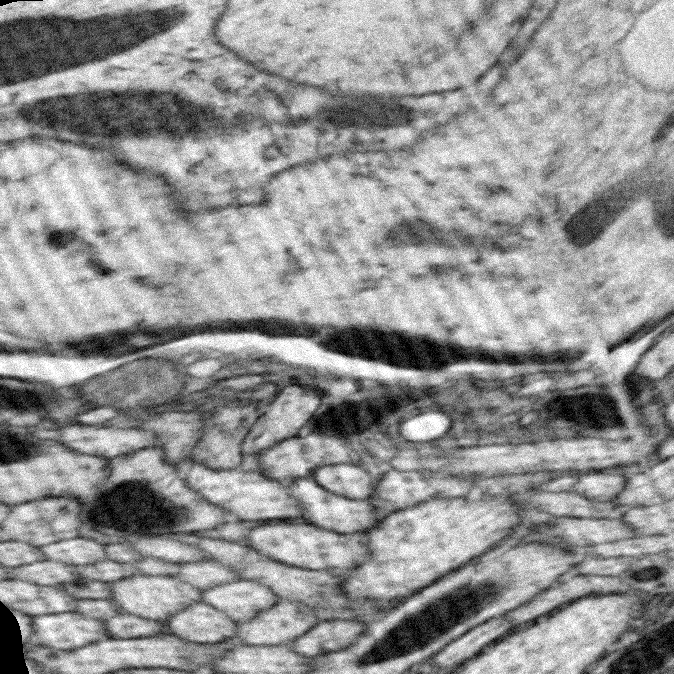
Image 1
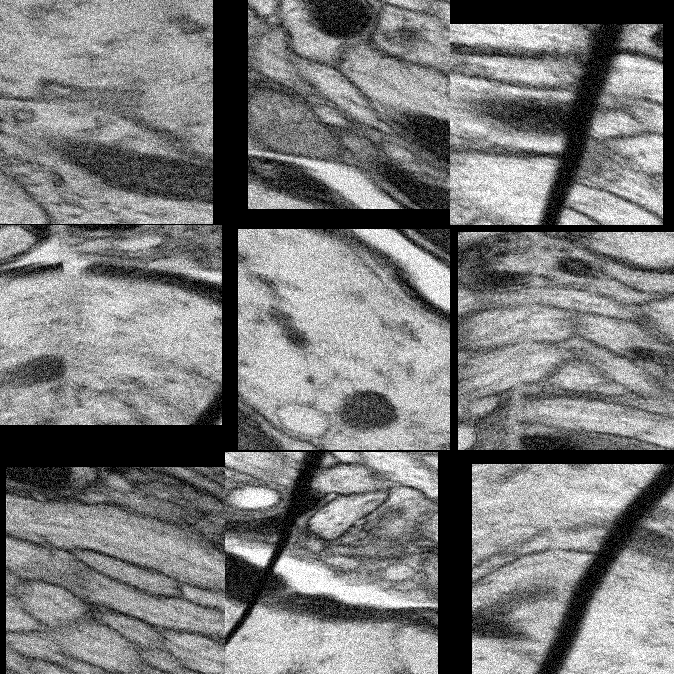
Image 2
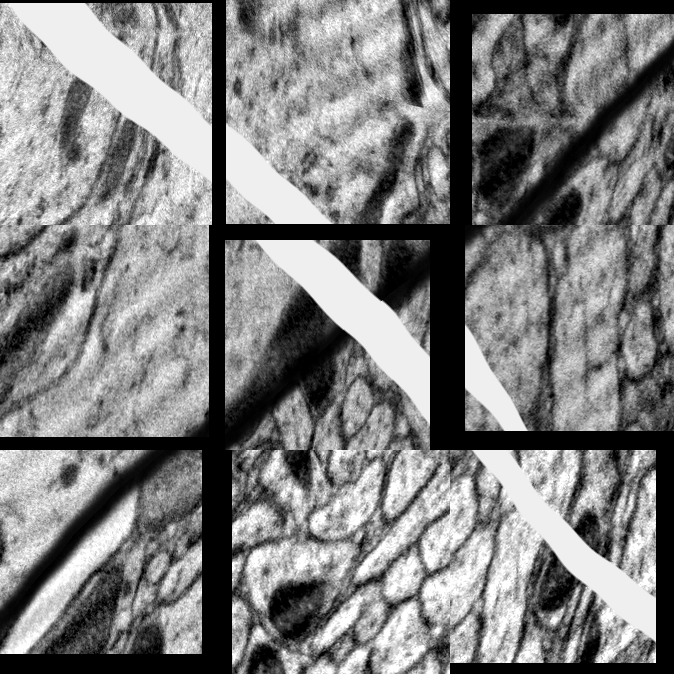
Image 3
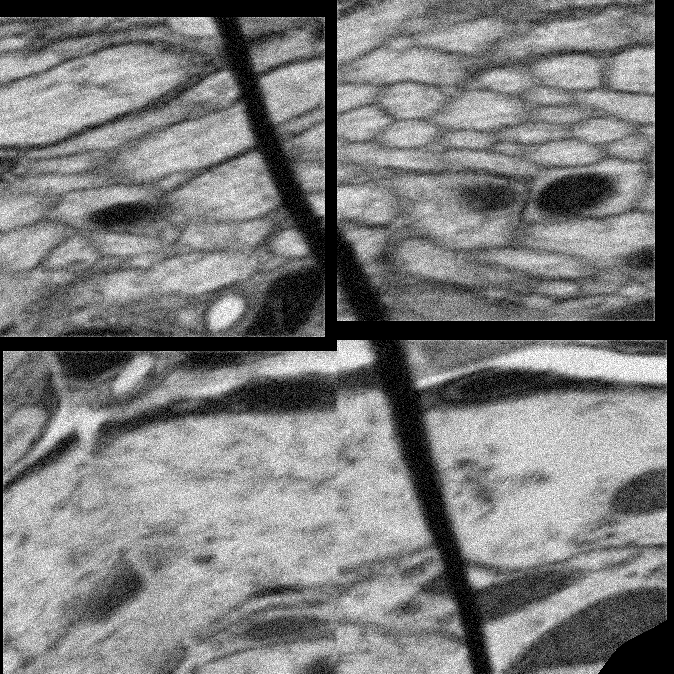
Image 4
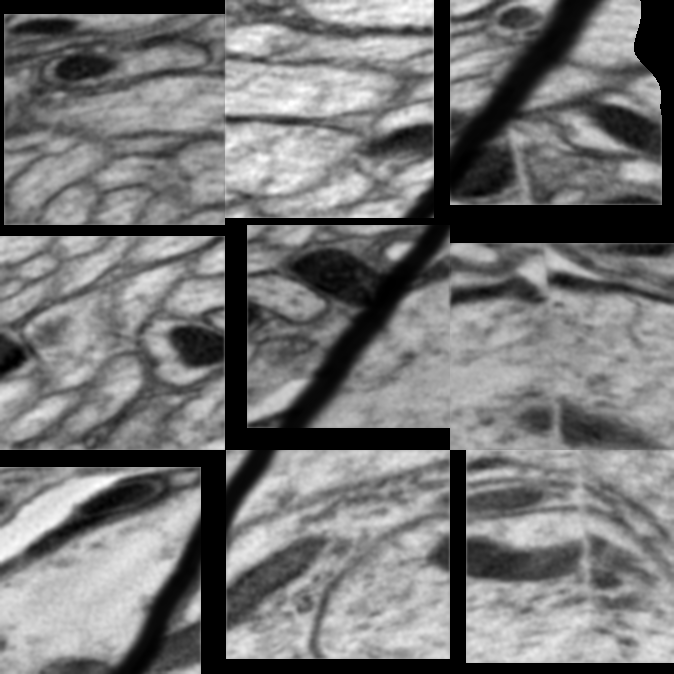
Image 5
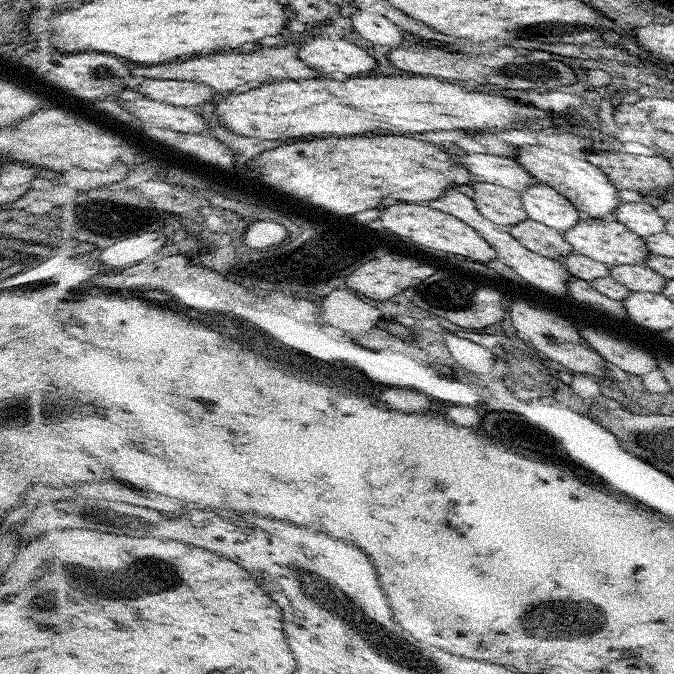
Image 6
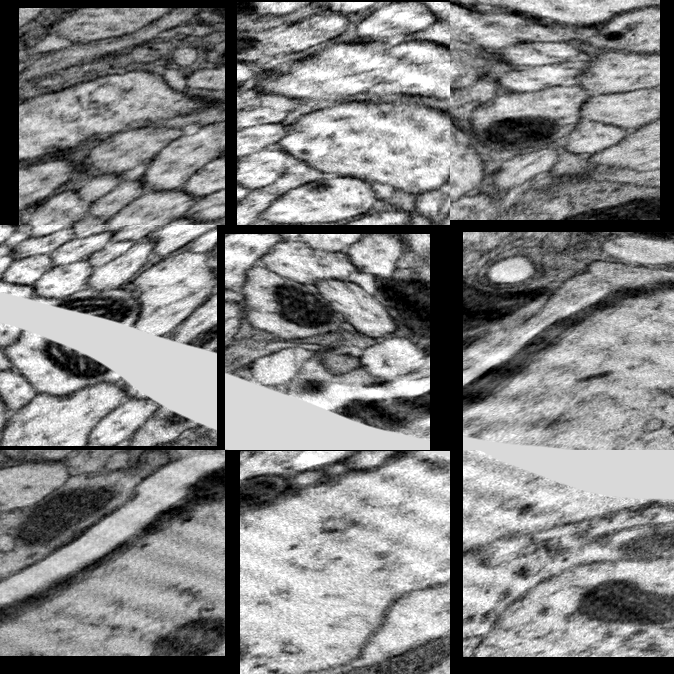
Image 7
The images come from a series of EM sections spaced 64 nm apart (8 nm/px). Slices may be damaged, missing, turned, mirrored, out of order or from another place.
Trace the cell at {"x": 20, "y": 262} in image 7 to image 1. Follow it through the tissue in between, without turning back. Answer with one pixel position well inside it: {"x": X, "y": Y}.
{"x": 48, "y": 572}

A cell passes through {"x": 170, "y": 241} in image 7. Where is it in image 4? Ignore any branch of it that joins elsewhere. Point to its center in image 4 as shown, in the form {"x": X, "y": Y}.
{"x": 313, "y": 176}

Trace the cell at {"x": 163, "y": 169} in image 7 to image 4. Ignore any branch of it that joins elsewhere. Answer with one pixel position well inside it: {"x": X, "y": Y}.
{"x": 382, "y": 66}

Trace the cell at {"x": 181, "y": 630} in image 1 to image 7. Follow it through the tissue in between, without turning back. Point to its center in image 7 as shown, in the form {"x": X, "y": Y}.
{"x": 220, "y": 174}

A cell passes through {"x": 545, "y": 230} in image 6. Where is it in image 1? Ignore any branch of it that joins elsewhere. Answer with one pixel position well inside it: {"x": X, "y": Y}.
{"x": 200, "y": 575}

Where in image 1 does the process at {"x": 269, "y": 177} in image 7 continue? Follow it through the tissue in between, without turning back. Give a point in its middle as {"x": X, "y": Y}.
{"x": 239, "y": 602}

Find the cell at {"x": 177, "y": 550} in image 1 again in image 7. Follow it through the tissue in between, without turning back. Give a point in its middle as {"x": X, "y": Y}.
{"x": 114, "y": 274}

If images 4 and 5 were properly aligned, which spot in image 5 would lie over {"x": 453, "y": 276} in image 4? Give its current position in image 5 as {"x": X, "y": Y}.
{"x": 119, "y": 403}

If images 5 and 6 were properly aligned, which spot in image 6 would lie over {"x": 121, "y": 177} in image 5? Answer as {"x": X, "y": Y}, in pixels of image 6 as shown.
{"x": 489, "y": 174}

